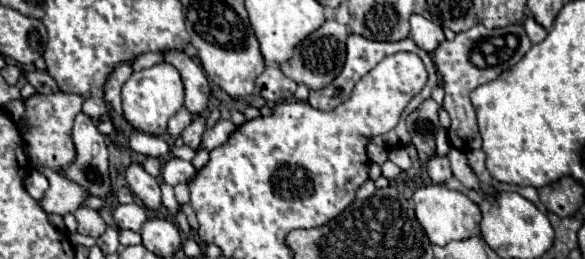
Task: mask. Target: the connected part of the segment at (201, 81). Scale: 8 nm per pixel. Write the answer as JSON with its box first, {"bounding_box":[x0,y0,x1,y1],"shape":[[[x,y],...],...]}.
{"bounding_box":[165,50,211,116],"shape":[[[167,50],[165,62],[173,64],[181,72],[181,78],[185,84],[185,106],[187,106],[187,110],[191,114],[201,116],[205,112],[205,104],[211,96],[209,80],[205,76],[203,68],[181,50]]]}

